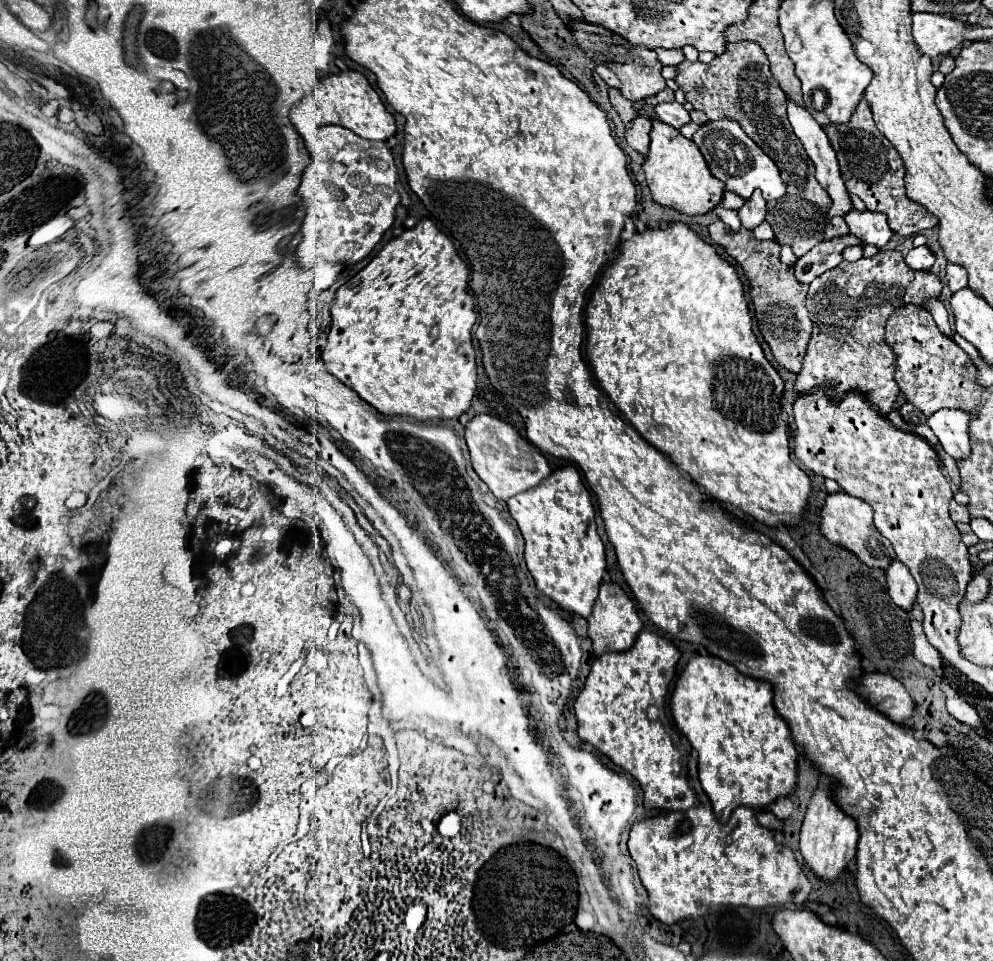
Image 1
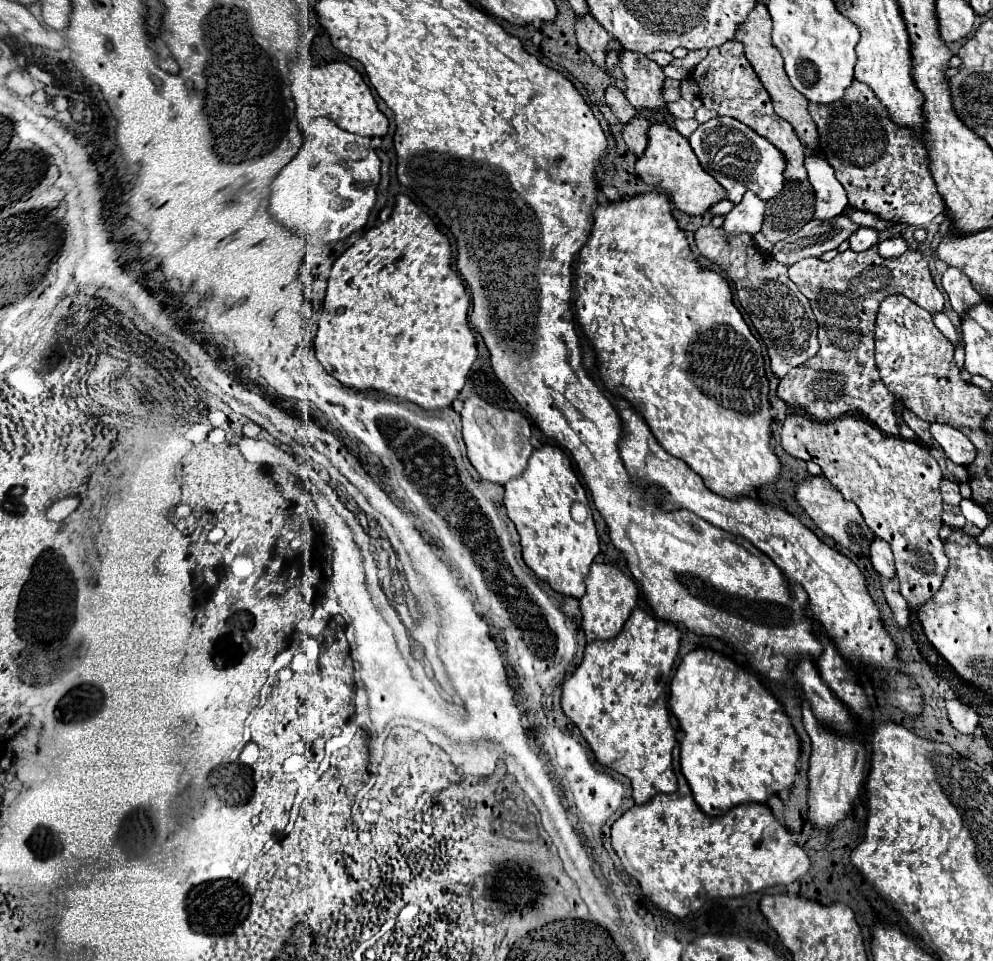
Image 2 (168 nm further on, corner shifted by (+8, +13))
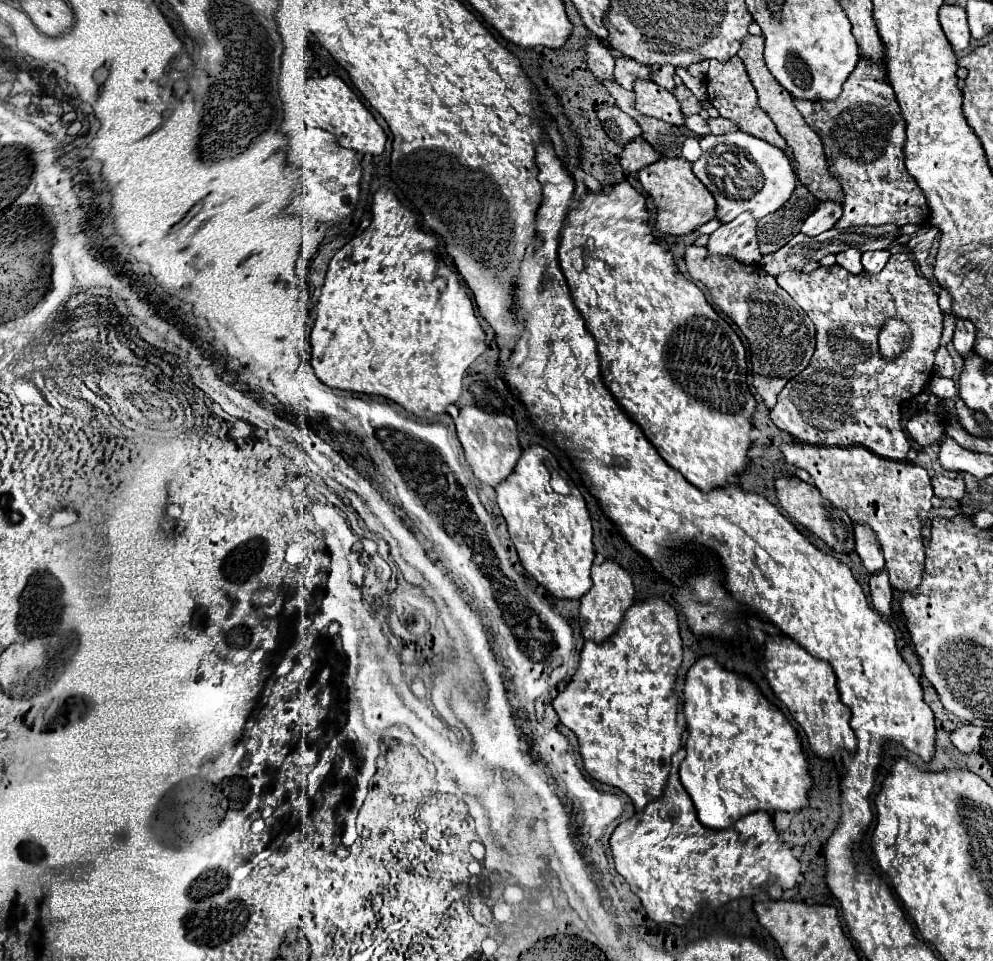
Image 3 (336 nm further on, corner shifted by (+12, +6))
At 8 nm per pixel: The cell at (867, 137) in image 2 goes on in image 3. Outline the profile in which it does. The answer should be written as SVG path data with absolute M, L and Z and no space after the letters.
M862 58L844 82L844 90L838 100L796 100L796 108L808 126L820 136L828 168L842 186L844 214L834 224L836 228L866 224L922 226L928 220L930 210L924 192L918 188L904 164L904 118L882 66L868 64L868 60Z

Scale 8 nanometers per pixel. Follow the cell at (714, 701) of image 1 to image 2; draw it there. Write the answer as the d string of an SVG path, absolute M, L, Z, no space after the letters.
M710 649L690 651L670 683L670 707L686 733L680 743L682 773L692 789L694 801L706 815L722 815L744 803L766 803L768 797L788 791L794 785L800 759L798 735L776 697L732 659Z

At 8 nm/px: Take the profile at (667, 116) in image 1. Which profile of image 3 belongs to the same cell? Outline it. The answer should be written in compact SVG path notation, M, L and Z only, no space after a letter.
M694 114L694 116L686 116L686 118L684 118L684 126L686 126L688 130L692 130L694 134L698 134L698 136L710 134L706 120L702 120L698 114Z

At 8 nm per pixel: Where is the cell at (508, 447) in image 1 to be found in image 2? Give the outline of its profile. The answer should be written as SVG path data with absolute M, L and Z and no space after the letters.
M474 395L464 401L464 409L460 415L462 437L468 447L468 459L482 479L504 485L526 469L534 447L530 445L530 423L520 411L498 409Z

